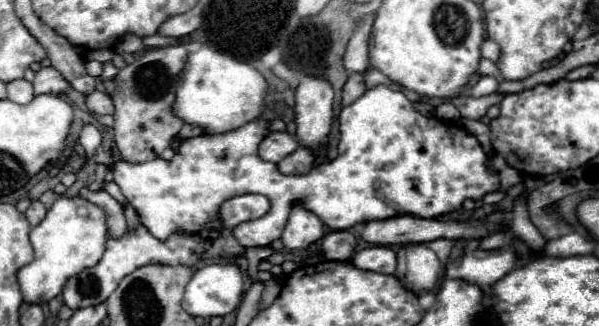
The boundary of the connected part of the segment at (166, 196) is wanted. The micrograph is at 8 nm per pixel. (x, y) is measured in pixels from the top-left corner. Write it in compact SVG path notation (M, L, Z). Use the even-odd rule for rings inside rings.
M386 85L368 89L358 101L344 107L340 113L340 131L356 131L356 147L352 147L352 151L342 149L334 161L318 165L308 175L284 175L274 163L266 163L258 157L258 143L268 135L268 129L266 121L256 119L226 133L184 139L172 161L164 161L160 157L148 163L118 161L114 167L114 183L120 187L122 195L134 205L140 223L148 227L148 231L158 239L166 239L178 229L192 233L198 233L202 227L220 229L218 209L226 199L242 193L262 193L270 199L273 210L260 219L245 222L234 229L234 236L244 247L264 247L280 239L288 221L288 213L296 203L312 211L330 229L350 229L356 223L394 217L398 215L398 211L424 219L434 219L460 209L464 199L482 199L486 193L500 189L498 175L488 171L486 155L474 135L454 123L442 123L434 117L428 119L416 113L402 91L394 91Z

